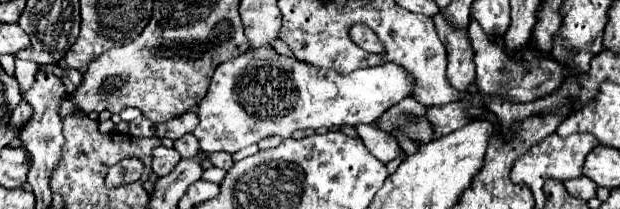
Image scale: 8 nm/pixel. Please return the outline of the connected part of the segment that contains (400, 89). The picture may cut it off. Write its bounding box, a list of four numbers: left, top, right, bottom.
[194,48,414,152]

